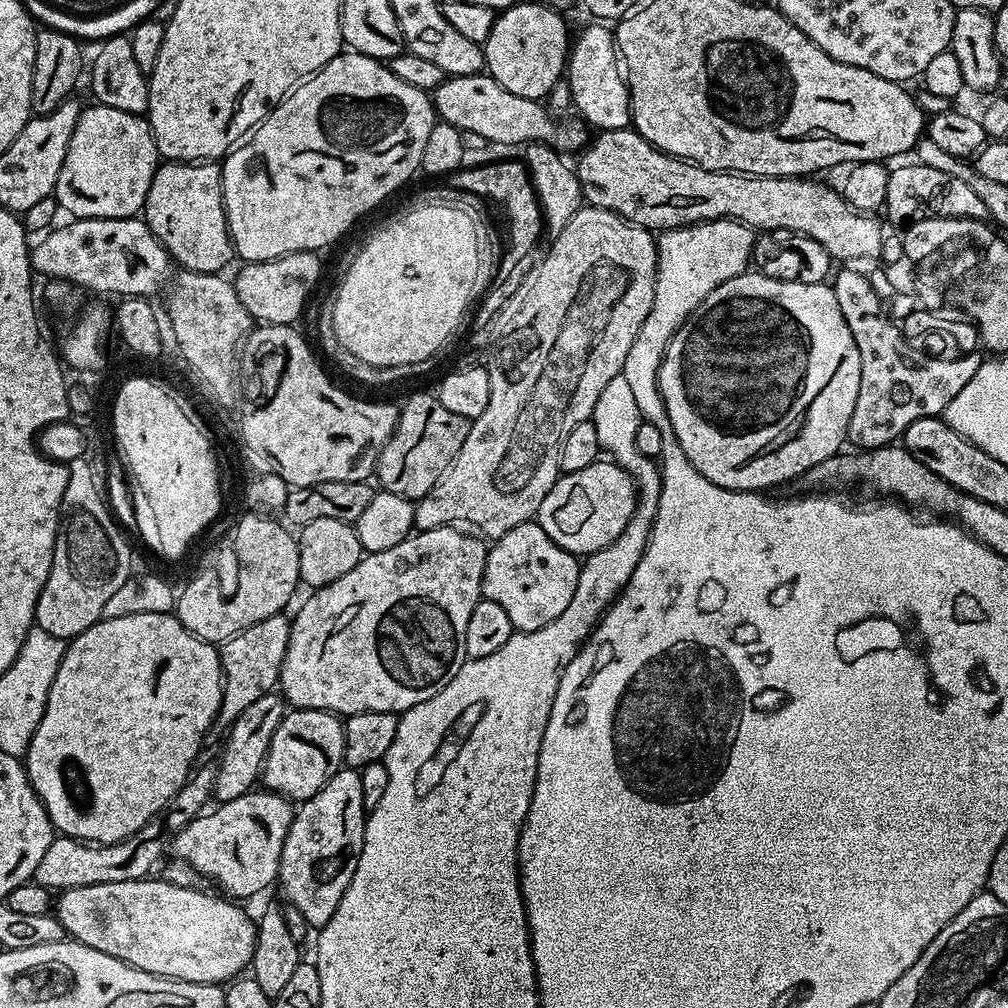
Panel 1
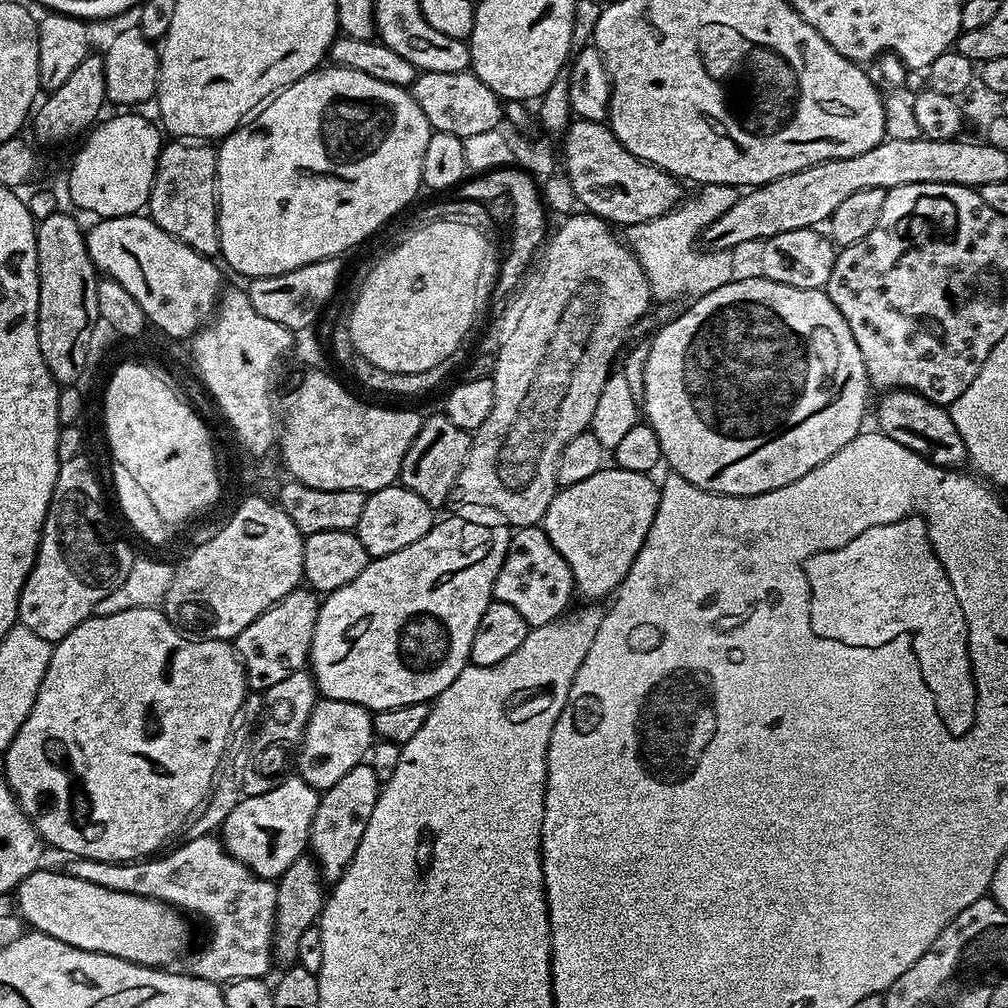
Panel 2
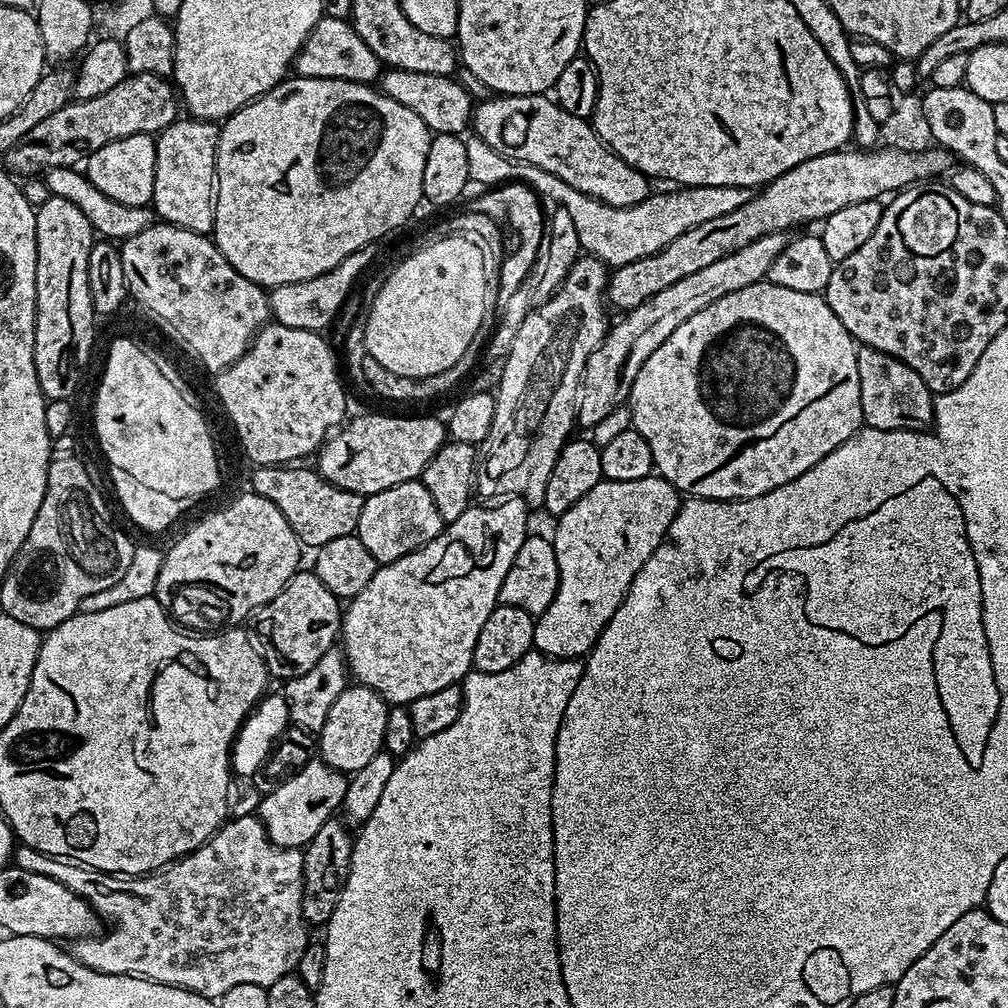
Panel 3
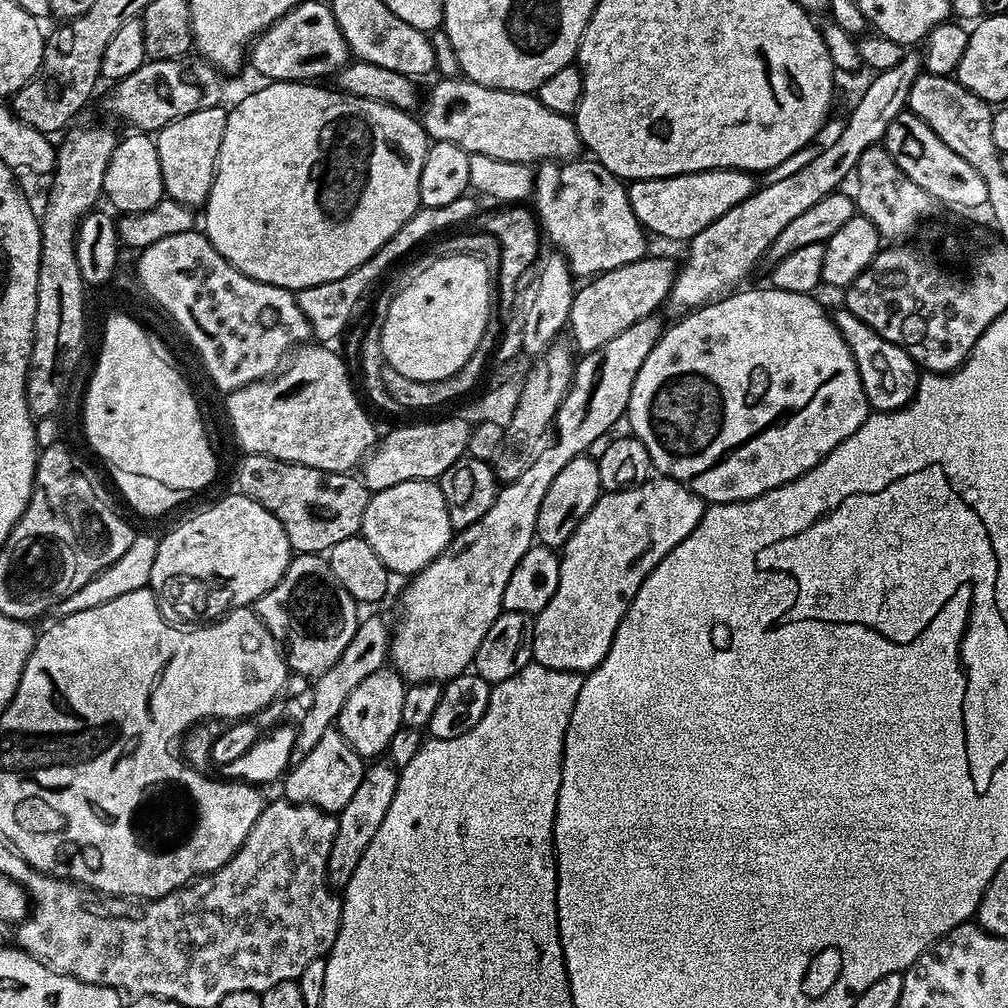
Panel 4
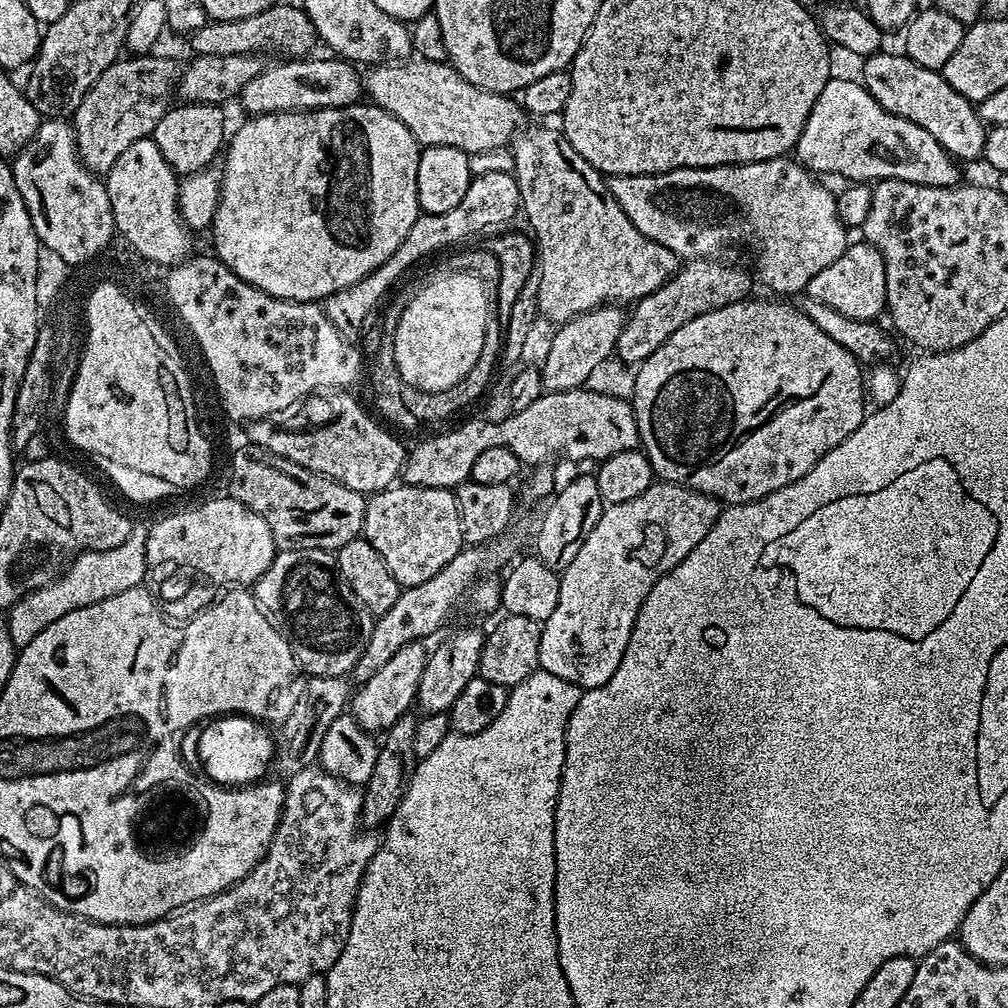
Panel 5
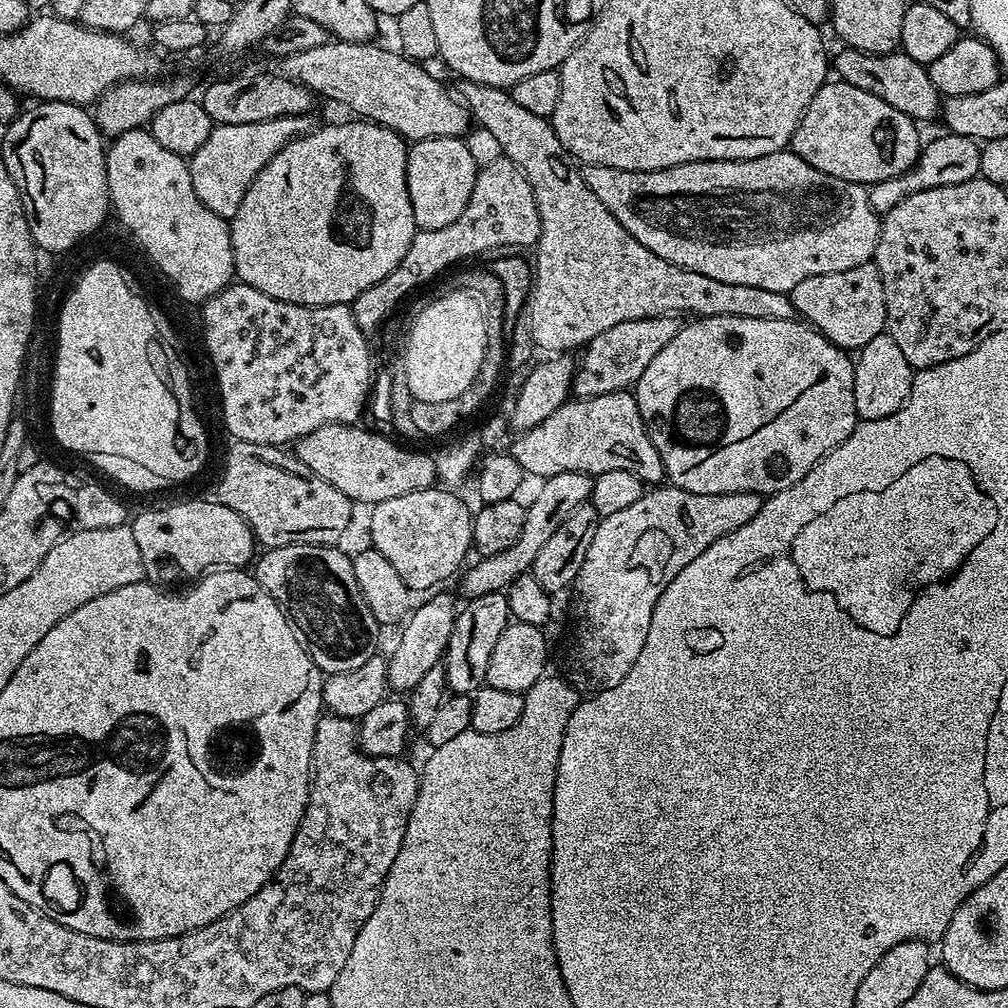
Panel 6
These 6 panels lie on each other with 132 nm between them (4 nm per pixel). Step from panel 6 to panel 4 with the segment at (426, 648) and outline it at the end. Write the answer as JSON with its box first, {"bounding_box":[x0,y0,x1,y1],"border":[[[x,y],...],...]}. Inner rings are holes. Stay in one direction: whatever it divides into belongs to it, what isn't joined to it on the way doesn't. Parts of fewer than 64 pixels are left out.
{"bounding_box":[334,666,406,758],"border":[[[385,666],[362,678],[360,685],[354,689],[354,694],[346,698],[346,706],[342,706],[334,728],[342,734],[342,738],[346,738],[346,742],[350,742],[350,746],[354,746],[359,756],[376,758],[387,753],[390,738],[394,738],[394,734],[402,726],[405,687],[406,681],[391,667]]]}

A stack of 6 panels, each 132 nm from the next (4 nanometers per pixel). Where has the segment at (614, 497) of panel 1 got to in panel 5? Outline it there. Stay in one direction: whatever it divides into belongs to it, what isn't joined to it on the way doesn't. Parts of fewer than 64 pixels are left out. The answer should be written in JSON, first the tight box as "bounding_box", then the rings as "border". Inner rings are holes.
{"bounding_box":[538,482,721,690],"border":[[[654,482],[642,490],[638,498],[630,498],[630,502],[607,505],[598,522],[594,522],[594,530],[586,534],[582,550],[578,550],[578,558],[574,558],[574,562],[563,570],[554,614],[542,621],[538,646],[540,668],[550,674],[558,674],[558,678],[566,678],[566,682],[577,684],[582,690],[610,682],[614,670],[618,670],[618,662],[622,662],[622,654],[626,654],[626,646],[630,642],[638,610],[642,610],[642,602],[646,602],[646,594],[650,594],[652,587],[671,568],[678,566],[678,562],[682,562],[682,558],[686,558],[686,554],[690,554],[702,538],[706,538],[721,511],[721,501],[715,496],[667,482]]]}

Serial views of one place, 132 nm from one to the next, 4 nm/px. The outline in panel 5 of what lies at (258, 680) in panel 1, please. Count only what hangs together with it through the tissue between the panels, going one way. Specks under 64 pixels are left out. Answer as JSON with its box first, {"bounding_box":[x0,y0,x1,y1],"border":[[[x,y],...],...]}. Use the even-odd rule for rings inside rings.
{"bounding_box":[250,550,374,676],"border":[[[326,550],[277,551],[272,564],[250,588],[265,618],[282,634],[296,663],[308,676],[348,676],[362,658],[374,617],[358,602],[336,569],[336,557]]]}

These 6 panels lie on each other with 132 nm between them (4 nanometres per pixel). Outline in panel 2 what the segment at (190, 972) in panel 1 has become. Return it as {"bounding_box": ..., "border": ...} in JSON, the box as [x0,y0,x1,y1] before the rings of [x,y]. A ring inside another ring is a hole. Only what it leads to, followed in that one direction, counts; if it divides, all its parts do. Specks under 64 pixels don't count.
{"bounding_box":[14,871,189,966],"border":[[[67,871],[31,872],[21,884],[14,889],[15,911],[25,920],[29,929],[46,934],[50,938],[58,938],[58,942],[66,942],[78,950],[101,952],[107,956],[117,956],[129,960],[132,964],[145,966],[168,966],[172,955],[184,944],[188,936],[189,921],[170,904],[160,900],[150,900],[146,896],[110,890],[106,886],[98,886],[89,880],[69,876]]]}

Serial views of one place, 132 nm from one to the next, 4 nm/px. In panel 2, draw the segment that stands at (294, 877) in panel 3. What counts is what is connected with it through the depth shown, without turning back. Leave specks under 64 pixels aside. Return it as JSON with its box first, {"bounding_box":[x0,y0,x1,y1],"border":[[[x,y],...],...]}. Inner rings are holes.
{"bounding_box":[66,835,276,986],"border":[[[215,835],[185,839],[183,843],[173,852],[165,851],[155,858],[122,864],[72,858],[67,861],[66,871],[74,878],[89,880],[110,890],[160,900],[183,910],[189,917],[197,916],[205,920],[212,937],[189,958],[187,975],[221,986],[227,986],[233,980],[267,977],[268,967],[274,964],[272,931],[276,921],[275,883],[256,876],[245,864],[235,860],[224,848],[223,839]]]}

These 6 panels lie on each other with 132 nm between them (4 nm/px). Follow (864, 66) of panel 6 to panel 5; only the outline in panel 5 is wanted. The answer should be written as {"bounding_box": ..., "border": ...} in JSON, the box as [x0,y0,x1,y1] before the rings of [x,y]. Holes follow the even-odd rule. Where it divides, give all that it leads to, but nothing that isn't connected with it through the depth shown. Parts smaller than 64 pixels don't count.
{"bounding_box":[863,50,986,161],"border":[[[881,50],[866,59],[863,85],[868,93],[890,114],[922,126],[922,130],[933,136],[957,161],[979,161],[984,154],[986,125],[980,119],[977,105],[958,94],[940,72],[918,66],[918,62],[906,55],[895,56],[888,51]]]}

